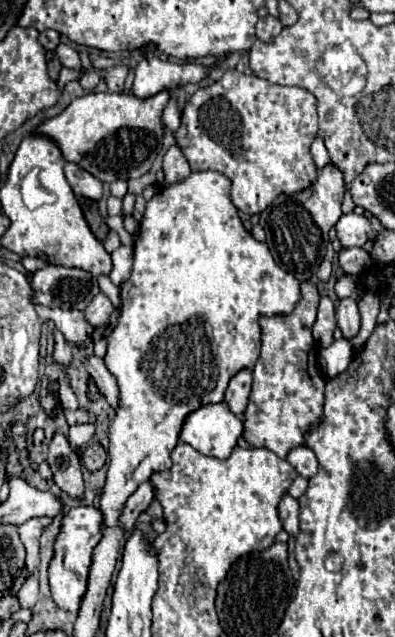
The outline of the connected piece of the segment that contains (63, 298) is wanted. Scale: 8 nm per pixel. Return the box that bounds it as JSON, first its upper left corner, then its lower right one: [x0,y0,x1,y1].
[30,266,100,310]

